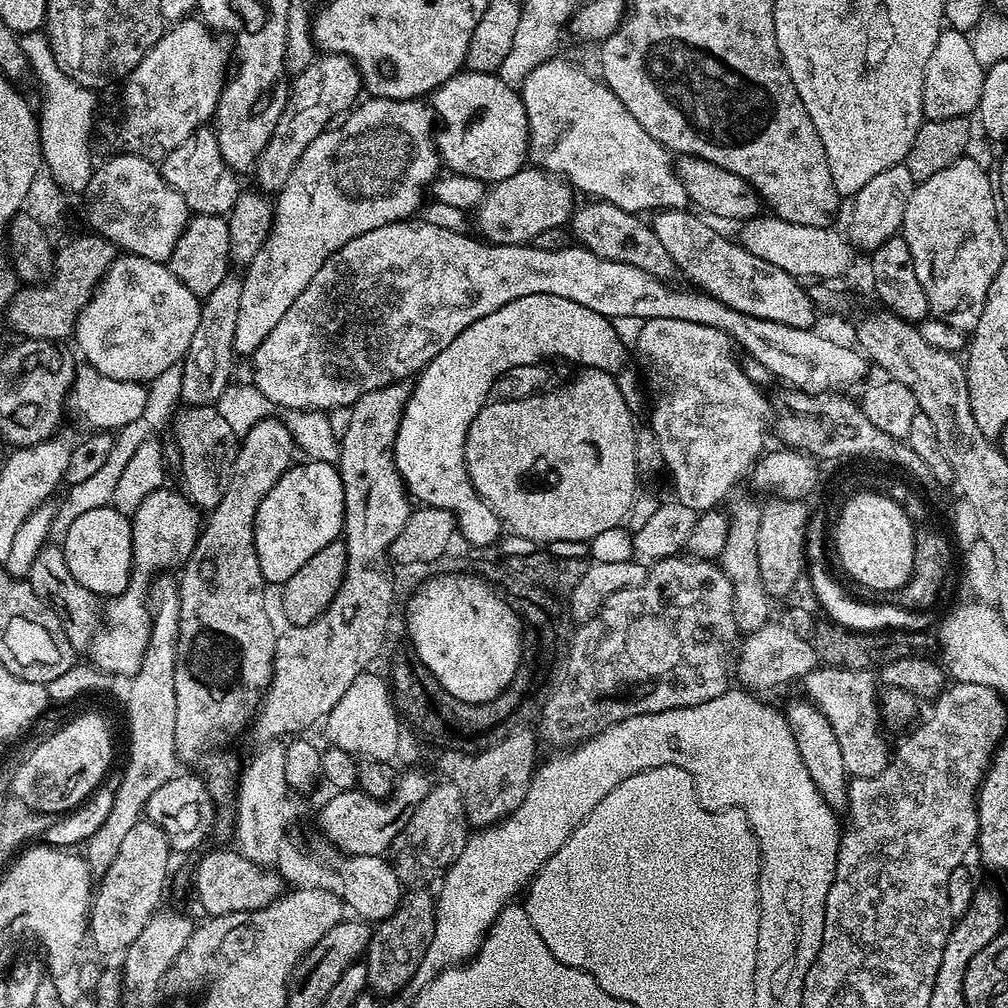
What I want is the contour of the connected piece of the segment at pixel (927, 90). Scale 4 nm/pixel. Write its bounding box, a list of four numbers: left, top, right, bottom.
[922,27,986,120]

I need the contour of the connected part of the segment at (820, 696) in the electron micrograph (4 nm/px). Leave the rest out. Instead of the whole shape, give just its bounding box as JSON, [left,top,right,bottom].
[802,666,890,780]

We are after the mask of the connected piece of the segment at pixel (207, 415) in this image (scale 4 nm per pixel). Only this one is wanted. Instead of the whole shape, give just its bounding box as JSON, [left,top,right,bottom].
[170,404,238,510]

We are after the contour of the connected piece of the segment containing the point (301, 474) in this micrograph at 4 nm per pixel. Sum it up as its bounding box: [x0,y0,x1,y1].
[254,459,344,586]

